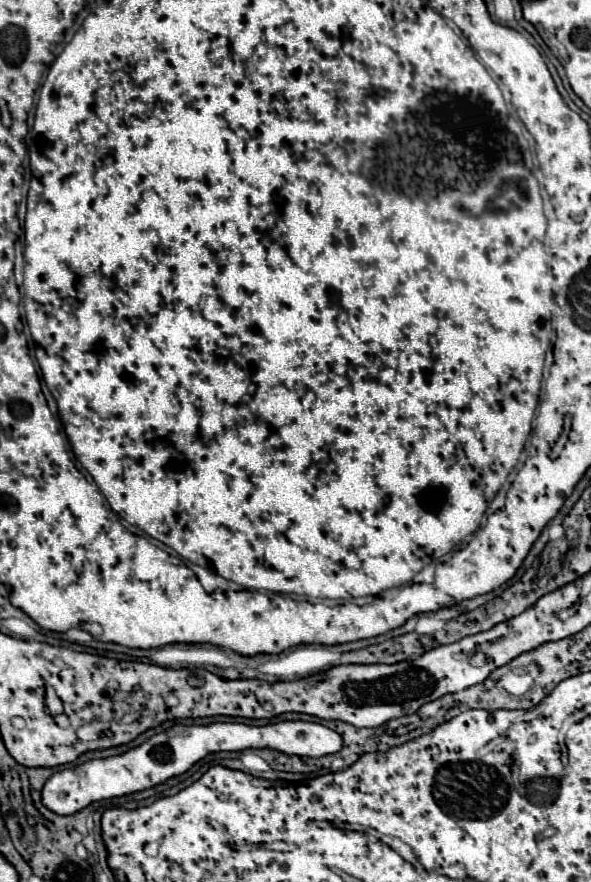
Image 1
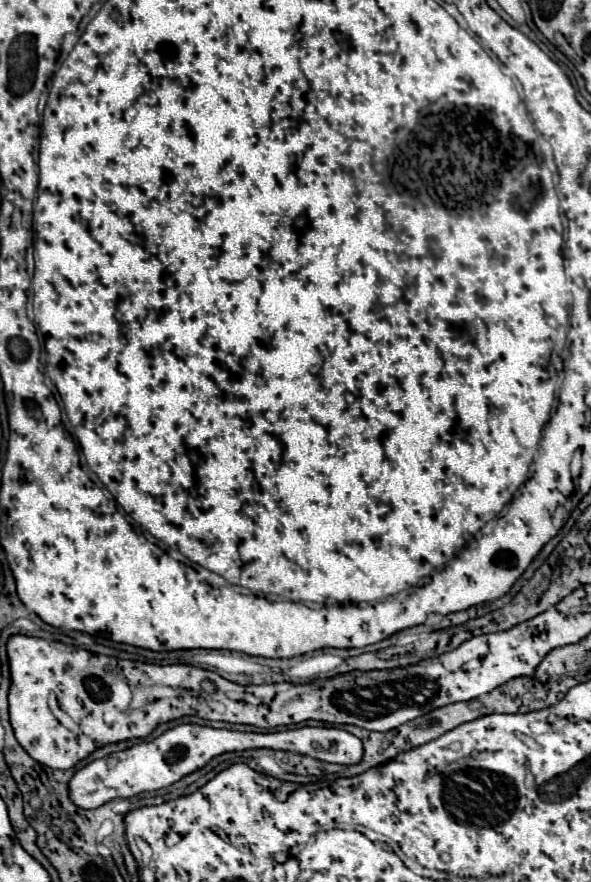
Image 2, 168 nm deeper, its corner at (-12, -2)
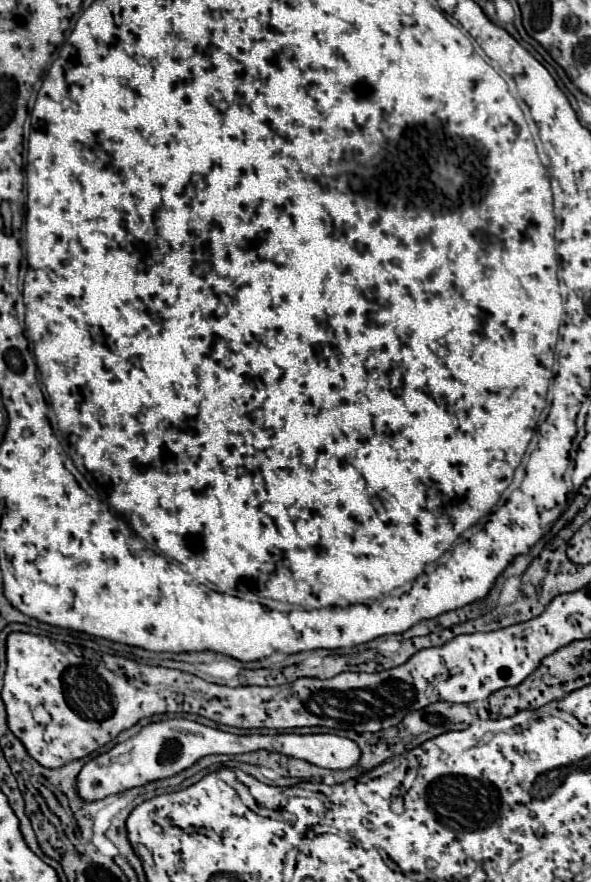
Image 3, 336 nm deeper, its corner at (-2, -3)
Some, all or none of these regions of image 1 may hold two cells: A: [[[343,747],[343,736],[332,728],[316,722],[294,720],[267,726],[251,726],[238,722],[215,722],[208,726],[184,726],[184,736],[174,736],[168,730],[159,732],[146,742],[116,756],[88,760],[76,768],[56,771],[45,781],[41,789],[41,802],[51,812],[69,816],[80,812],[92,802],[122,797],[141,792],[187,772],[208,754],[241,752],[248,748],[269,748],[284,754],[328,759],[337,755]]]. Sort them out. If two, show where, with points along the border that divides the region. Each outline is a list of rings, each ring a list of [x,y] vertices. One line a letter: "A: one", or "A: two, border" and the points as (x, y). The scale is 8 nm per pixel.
A: one

